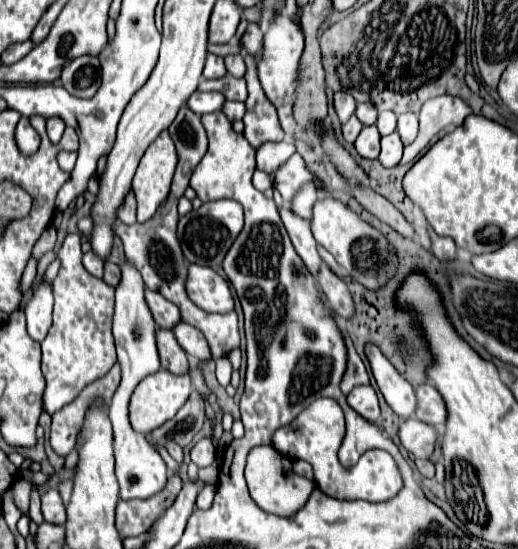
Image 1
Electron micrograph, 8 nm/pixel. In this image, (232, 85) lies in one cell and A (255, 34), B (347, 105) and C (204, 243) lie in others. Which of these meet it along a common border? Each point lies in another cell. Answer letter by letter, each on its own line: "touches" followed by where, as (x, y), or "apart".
A: apart
B: apart
C: apart

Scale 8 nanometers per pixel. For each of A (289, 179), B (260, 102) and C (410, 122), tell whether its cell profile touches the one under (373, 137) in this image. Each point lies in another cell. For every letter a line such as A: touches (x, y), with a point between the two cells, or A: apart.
A: apart
B: apart
C: apart

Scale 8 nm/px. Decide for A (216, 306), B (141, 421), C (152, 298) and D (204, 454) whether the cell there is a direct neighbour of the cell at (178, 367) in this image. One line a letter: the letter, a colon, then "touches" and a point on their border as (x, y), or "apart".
A: apart
B: touches (172, 372)
C: touches (165, 328)
D: apart

